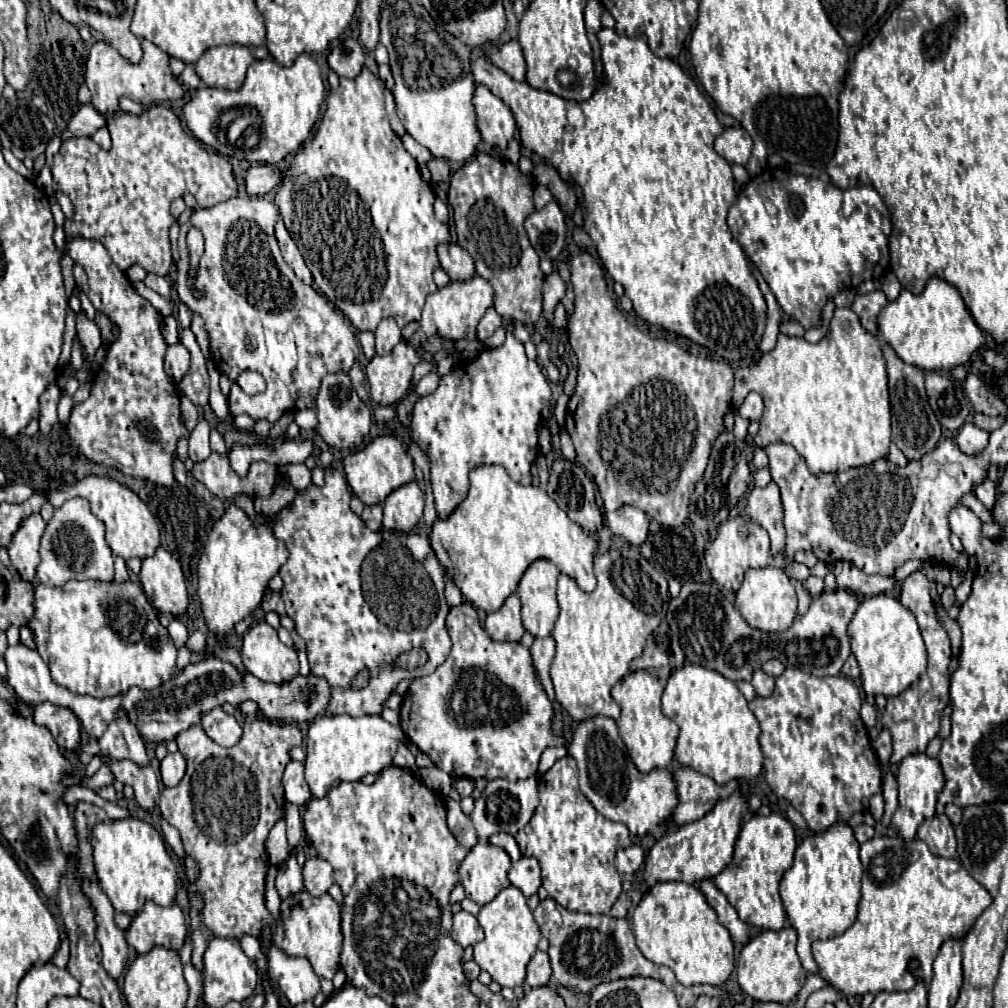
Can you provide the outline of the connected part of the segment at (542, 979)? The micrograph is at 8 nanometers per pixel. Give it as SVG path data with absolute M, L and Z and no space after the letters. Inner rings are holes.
M537 951L531 961L527 963L527 977L525 977L525 987L539 987L549 983L551 979L551 963L545 951Z

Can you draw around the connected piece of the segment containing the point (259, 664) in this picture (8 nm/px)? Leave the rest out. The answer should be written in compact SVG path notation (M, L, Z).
M267 621L253 623L243 635L241 657L245 669L261 681L283 683L299 673L295 649L283 645Z

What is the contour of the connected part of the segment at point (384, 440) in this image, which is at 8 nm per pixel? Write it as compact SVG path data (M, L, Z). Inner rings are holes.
M381 435L373 439L369 445L365 445L361 451L347 455L345 457L345 475L347 475L349 487L365 505L381 503L391 491L415 479L411 457L407 455L403 445L393 435Z

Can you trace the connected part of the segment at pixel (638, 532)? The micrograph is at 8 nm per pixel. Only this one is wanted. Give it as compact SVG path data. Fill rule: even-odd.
M623 505L613 513L607 513L609 529L629 541L631 545L641 545L649 534L649 519L647 515L631 505Z

